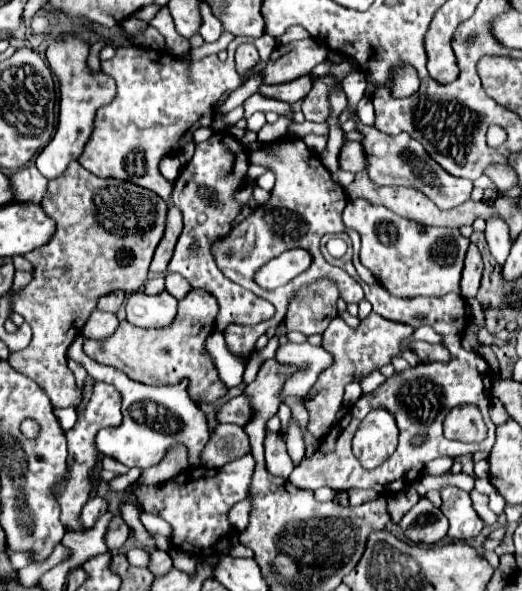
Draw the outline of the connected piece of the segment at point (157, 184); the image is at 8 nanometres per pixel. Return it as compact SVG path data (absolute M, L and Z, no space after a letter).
M263 35L259 39L251 39L251 37L235 37L227 51L229 51L229 57L227 61L219 61L217 55L207 55L203 57L201 61L177 61L177 59L171 59L167 57L165 63L159 61L159 55L153 57L153 53L159 53L159 51L149 51L149 49L141 49L141 47L133 47L133 45L123 45L123 47L117 47L115 51L115 57L109 59L109 61L103 61L101 63L101 69L103 73L107 73L109 77L115 79L117 83L117 95L115 95L115 101L111 101L111 105L105 105L97 109L97 115L95 115L95 129L79 157L79 163L91 171L93 175L97 177L115 177L115 179L123 179L123 181L131 181L139 187L145 187L153 193L157 193L163 201L169 201L171 199L171 191L173 191L173 183L167 181L157 165L161 161L161 157L169 155L169 153L175 153L179 149L179 145L185 145L189 139L191 139L191 133L205 125L203 121L205 119L211 119L213 117L213 103L225 93L225 91L235 91L239 85L241 85L241 77L237 75L235 71L235 63L233 63L233 53L237 49L239 43L253 43L259 51L259 57L261 61L267 61L267 57L271 55L271 51L275 49L277 41L275 37L271 35Z

